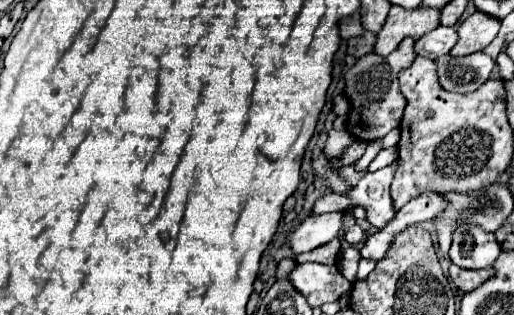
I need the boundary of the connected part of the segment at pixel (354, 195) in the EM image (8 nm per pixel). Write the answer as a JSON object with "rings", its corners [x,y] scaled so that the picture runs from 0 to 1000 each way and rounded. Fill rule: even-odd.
{"rings":[[[767,517],[732,543],[712,549],[693,594],[677,600],[665,619],[638,613],[623,625],[607,663],[611,683],[638,670],[673,670],[681,657],[704,657],[712,670],[712,695],[732,727],[747,727],[770,683],[770,657],[759,625],[759,575],[767,562]]]}

